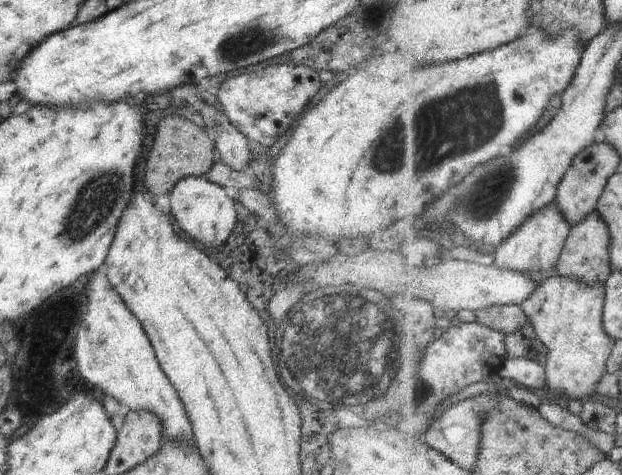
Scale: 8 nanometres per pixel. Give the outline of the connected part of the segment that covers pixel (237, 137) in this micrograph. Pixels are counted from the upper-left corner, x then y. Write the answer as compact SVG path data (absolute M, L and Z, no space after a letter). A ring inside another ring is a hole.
M224 118L211 131L215 148L220 153L222 162L238 172L249 171L251 151L248 147L248 138L242 135L232 124Z

